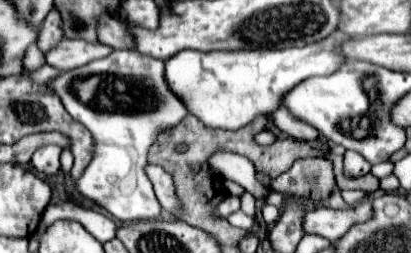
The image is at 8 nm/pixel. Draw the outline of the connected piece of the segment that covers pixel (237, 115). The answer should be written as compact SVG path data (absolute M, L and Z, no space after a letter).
M335 32L301 48L179 52L165 62L165 78L171 90L175 90L191 114L195 114L205 126L239 130L257 116L271 116L279 108L283 96L299 82L311 76L333 74L347 64L347 58L339 54L339 46L349 40L357 40L357 36Z

